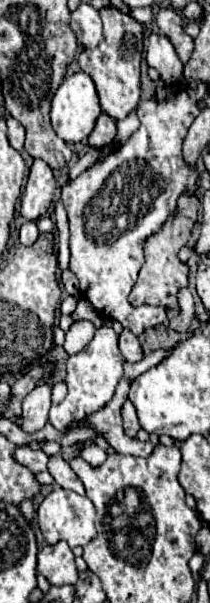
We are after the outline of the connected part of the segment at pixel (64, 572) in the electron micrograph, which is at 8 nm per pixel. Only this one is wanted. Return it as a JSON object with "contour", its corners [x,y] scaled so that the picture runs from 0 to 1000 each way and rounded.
{"contour":[[[319,900],[214,904],[176,920],[176,947],[243,970],[348,970],[367,964],[357,924]]]}

